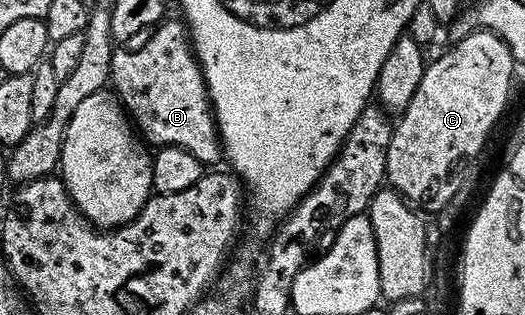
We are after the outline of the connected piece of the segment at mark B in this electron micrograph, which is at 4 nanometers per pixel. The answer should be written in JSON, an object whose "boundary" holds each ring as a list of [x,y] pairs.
{"boundary":[[[167,20],[156,25],[143,46],[116,49],[111,56],[109,82],[136,131],[152,147],[185,148],[185,152],[197,156],[199,162],[210,164],[221,158],[219,132],[203,70],[189,53],[185,45],[185,26],[179,22]]]}

